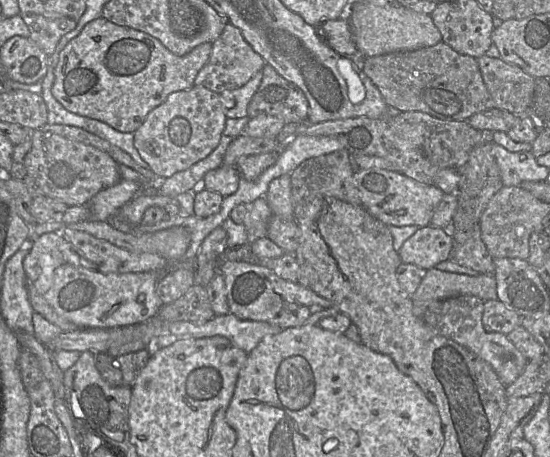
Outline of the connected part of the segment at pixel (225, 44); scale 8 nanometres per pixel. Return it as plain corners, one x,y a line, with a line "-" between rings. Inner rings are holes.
227,22
223,32
212,43
210,57
198,72
194,85
219,94
226,90
234,90
246,84
258,71
262,70
265,63
265,60
244,39
241,31

